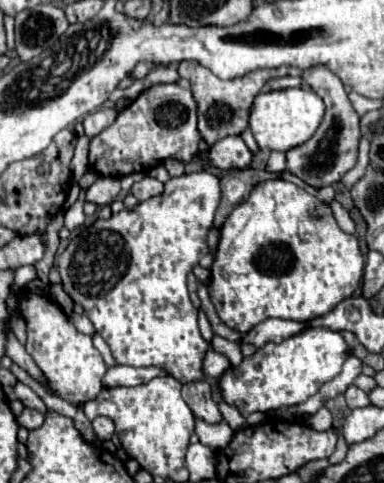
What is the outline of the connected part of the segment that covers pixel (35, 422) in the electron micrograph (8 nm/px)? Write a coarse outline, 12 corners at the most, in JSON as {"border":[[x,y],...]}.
{"border":[[23,409],[17,417],[21,427],[41,427],[45,417],[35,409]]}

